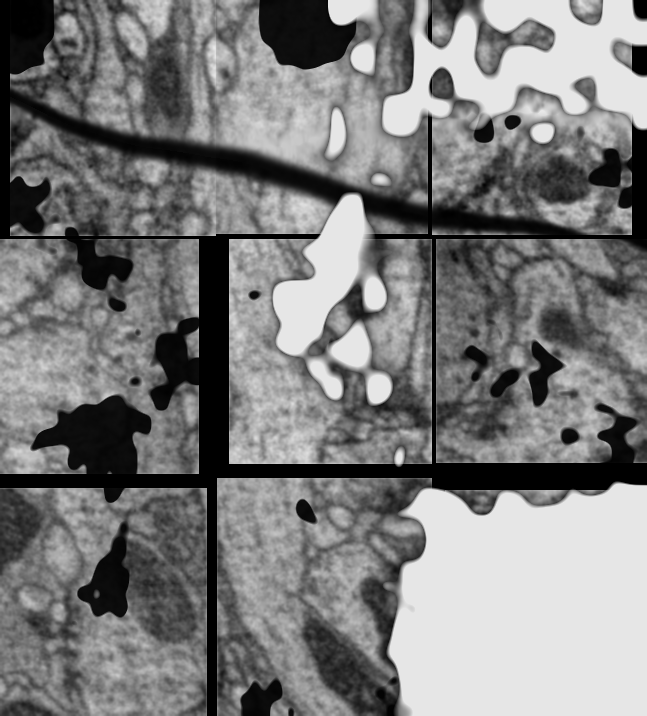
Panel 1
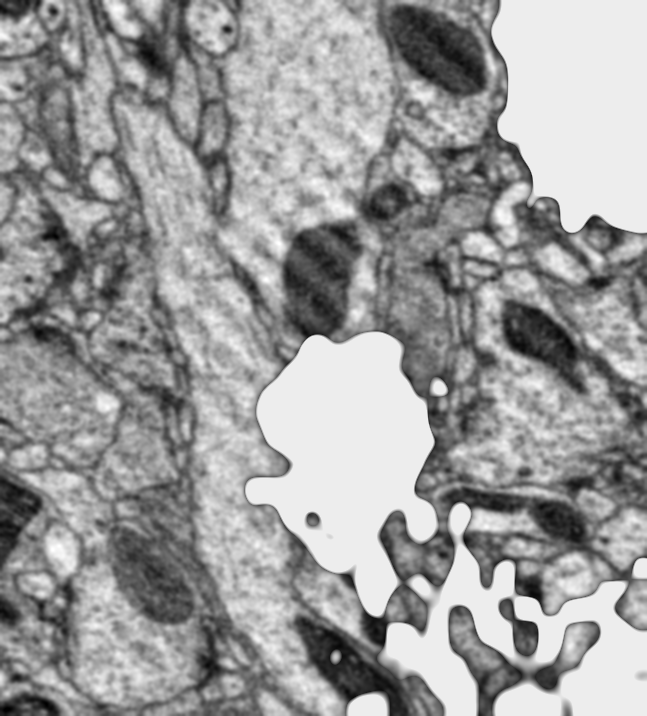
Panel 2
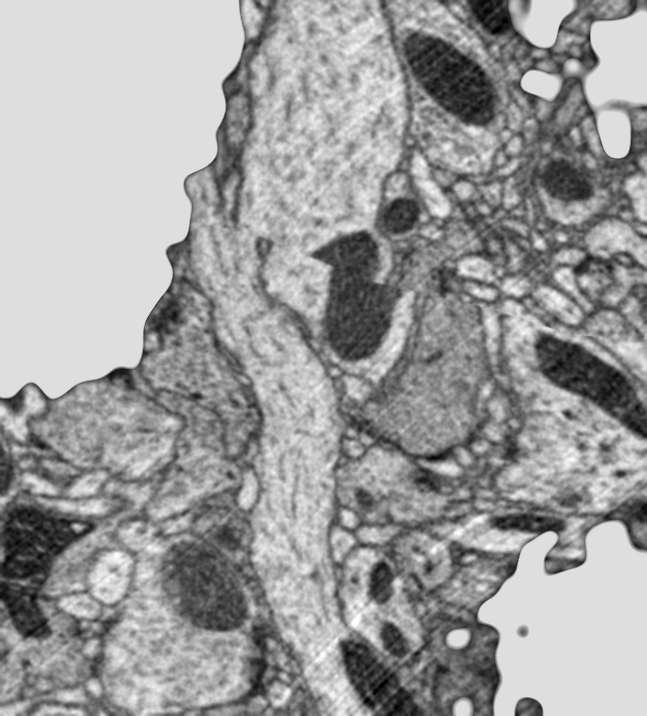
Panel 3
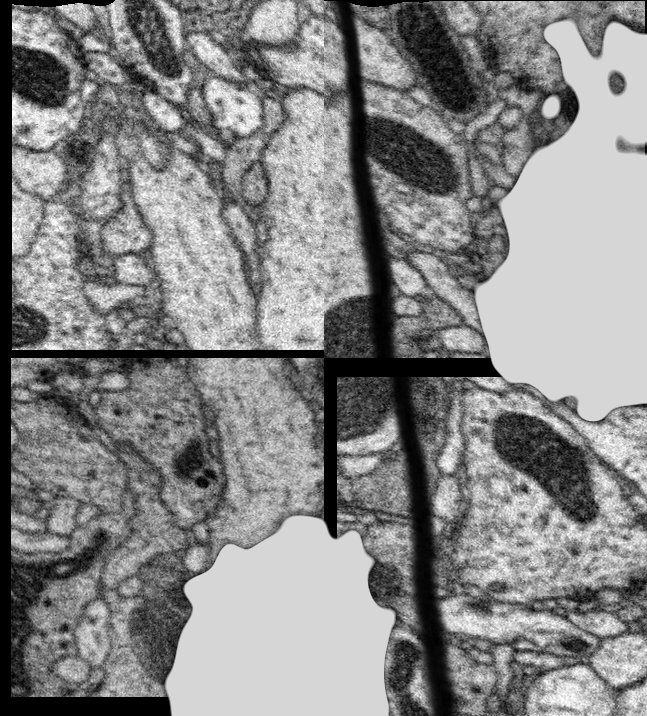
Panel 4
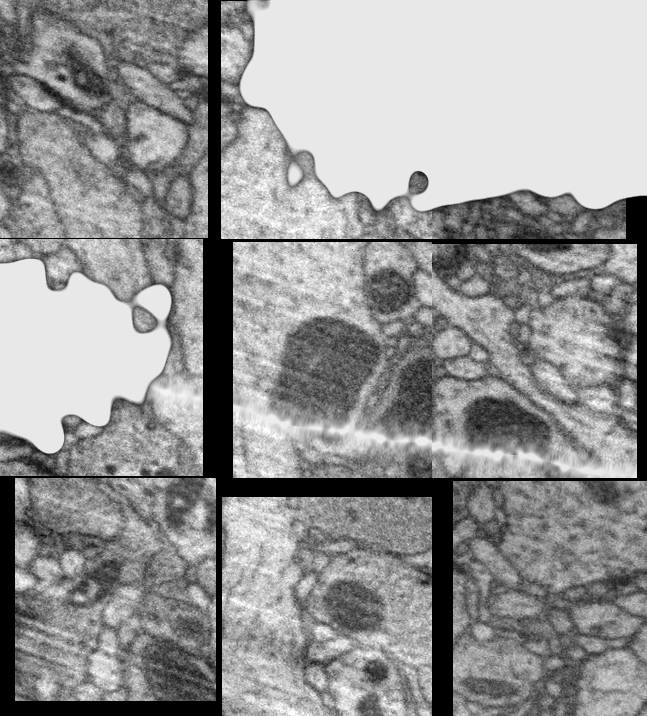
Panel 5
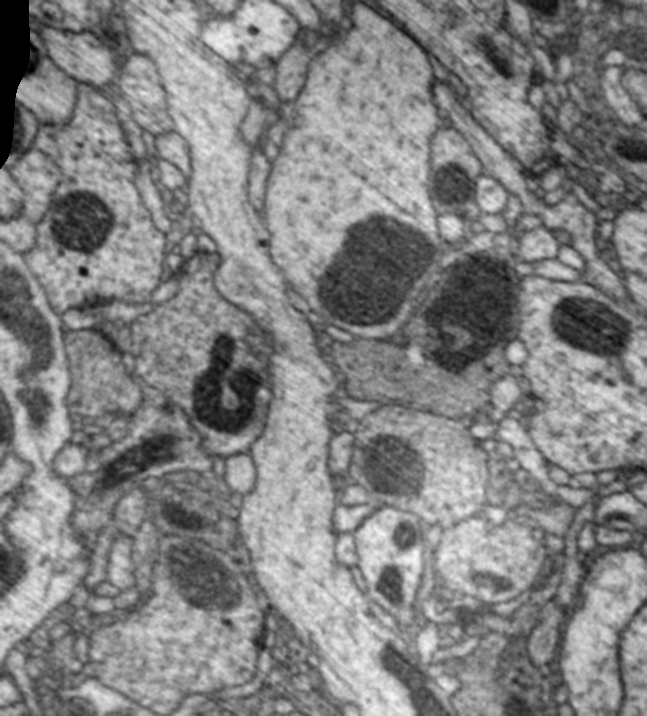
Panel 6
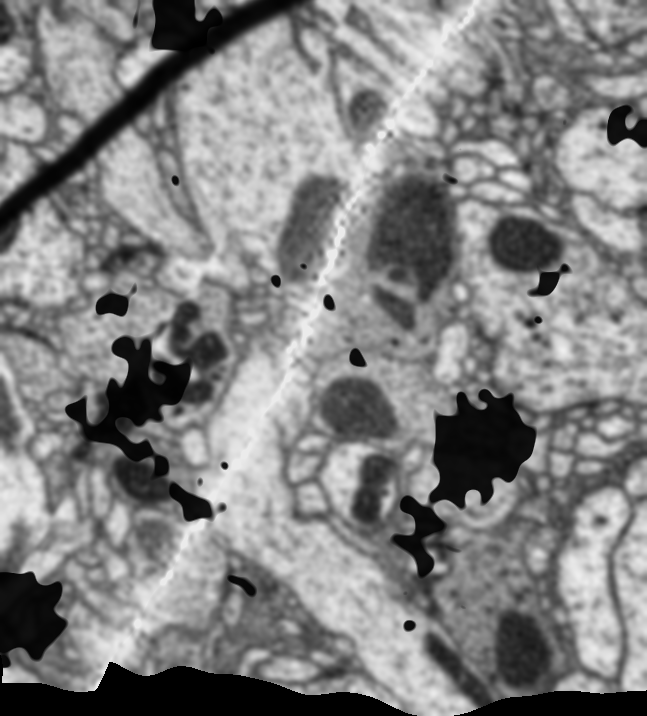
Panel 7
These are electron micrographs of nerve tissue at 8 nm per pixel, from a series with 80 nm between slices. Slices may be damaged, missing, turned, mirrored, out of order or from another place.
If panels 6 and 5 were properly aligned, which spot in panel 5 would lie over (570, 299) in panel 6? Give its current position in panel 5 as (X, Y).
(480, 398)

